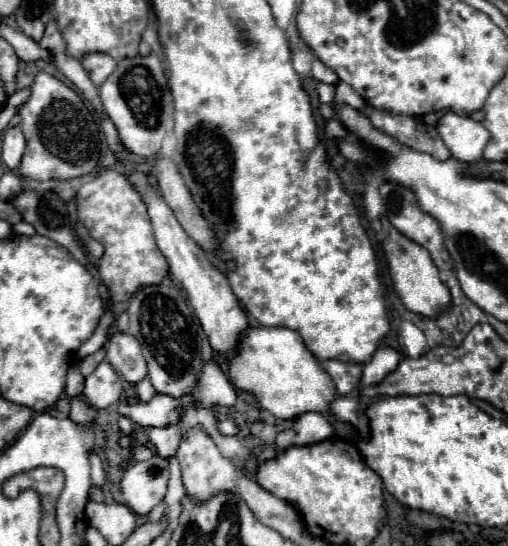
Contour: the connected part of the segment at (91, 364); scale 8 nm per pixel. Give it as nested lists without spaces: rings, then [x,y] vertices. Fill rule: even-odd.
[[[99,350],[99,352],[95,352],[95,354],[87,356],[87,358],[83,358],[81,360],[81,366],[79,366],[81,368],[81,374],[83,376],[89,376],[97,368],[97,364],[103,362],[103,360],[105,360],[105,352],[103,350]]]

